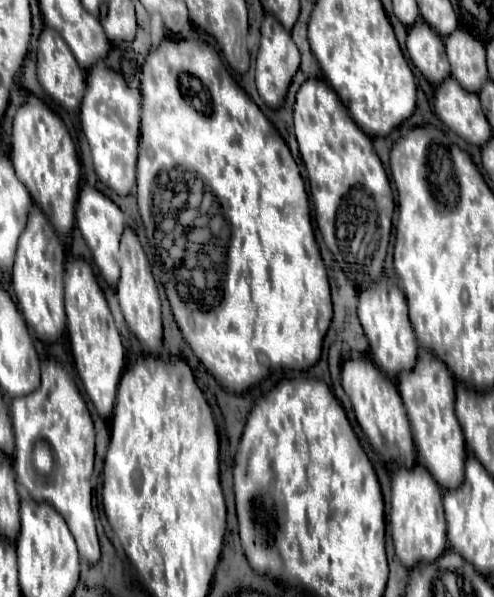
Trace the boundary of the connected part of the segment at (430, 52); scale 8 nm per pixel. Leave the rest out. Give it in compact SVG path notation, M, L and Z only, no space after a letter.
M421 18L419 22L415 22L415 26L409 28L407 52L413 64L431 84L439 84L443 78L449 76L449 62L443 38L435 30L431 30L431 26L427 26L427 22L423 22Z

